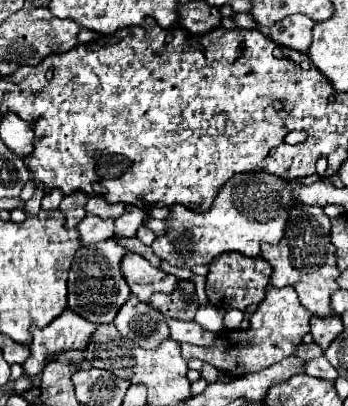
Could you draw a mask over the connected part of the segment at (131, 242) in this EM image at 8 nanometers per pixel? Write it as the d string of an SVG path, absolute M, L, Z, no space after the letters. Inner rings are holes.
M137 237L133 238L121 238L114 240L121 246L125 246L127 251L138 253L139 255L143 254L155 268L161 268L161 260L153 254L153 250L149 246L145 246L140 240L137 240Z

